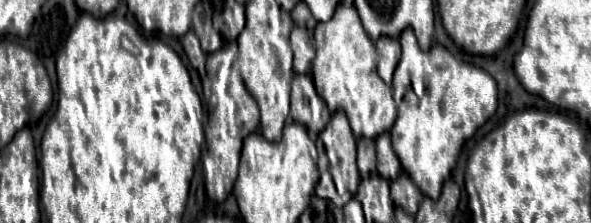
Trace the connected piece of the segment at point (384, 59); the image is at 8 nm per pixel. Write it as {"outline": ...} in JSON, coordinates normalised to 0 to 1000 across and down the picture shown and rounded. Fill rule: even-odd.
{"outline":[[[645,161],[638,188],[638,323],[648,350],[648,368],[655,386],[662,386],[662,350],[665,350],[665,314],[679,260],[679,197],[672,170],[662,161]]]}

